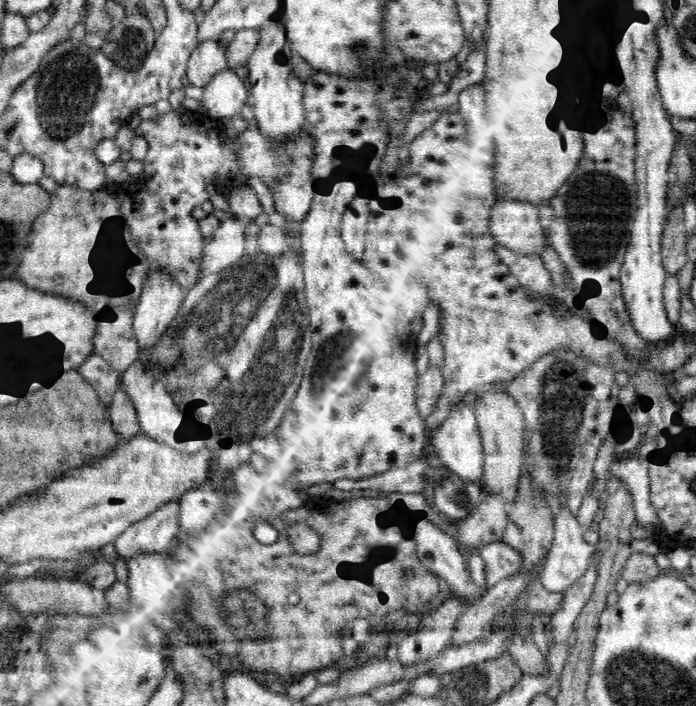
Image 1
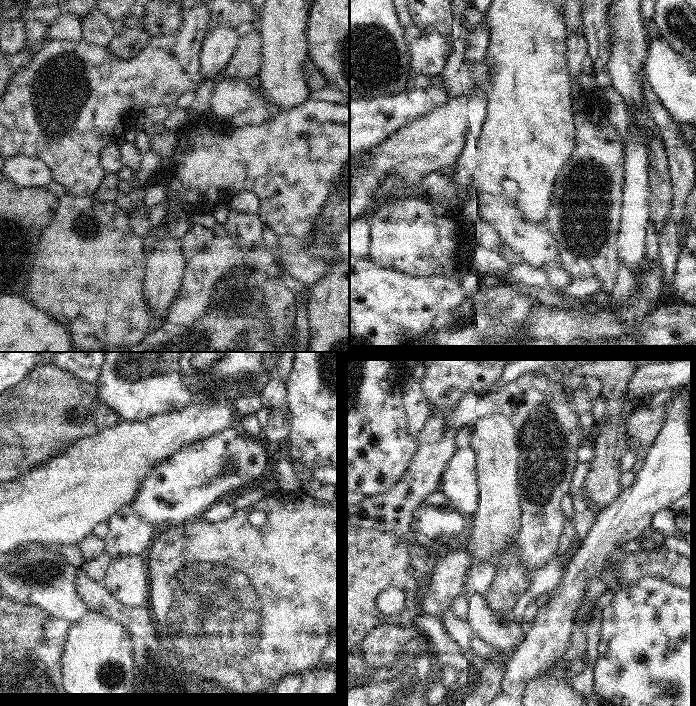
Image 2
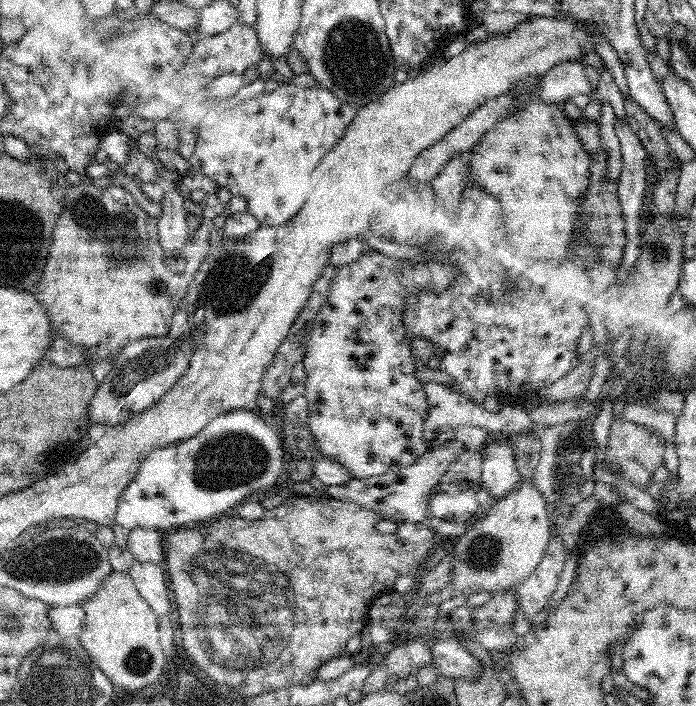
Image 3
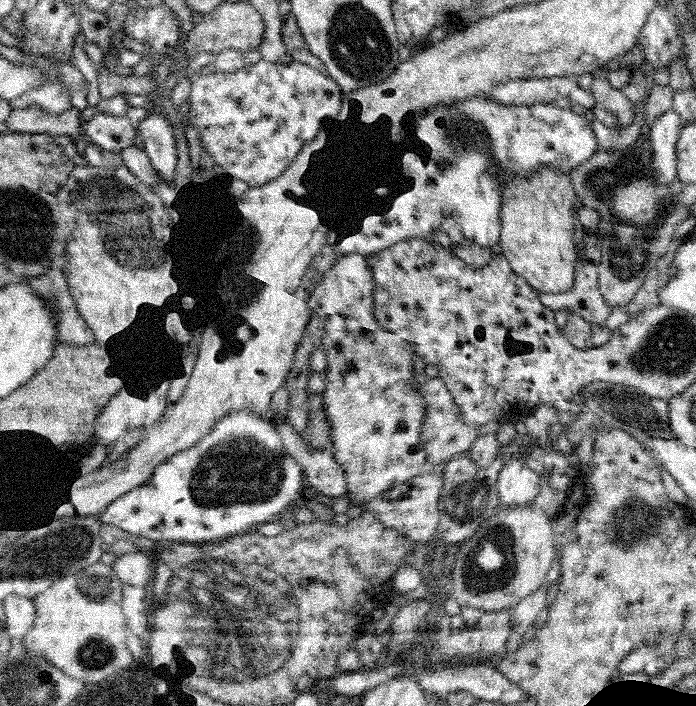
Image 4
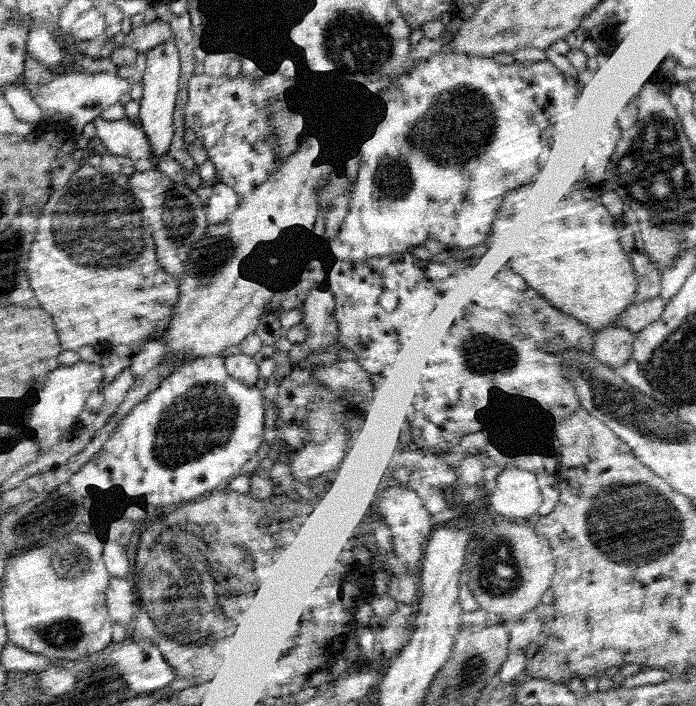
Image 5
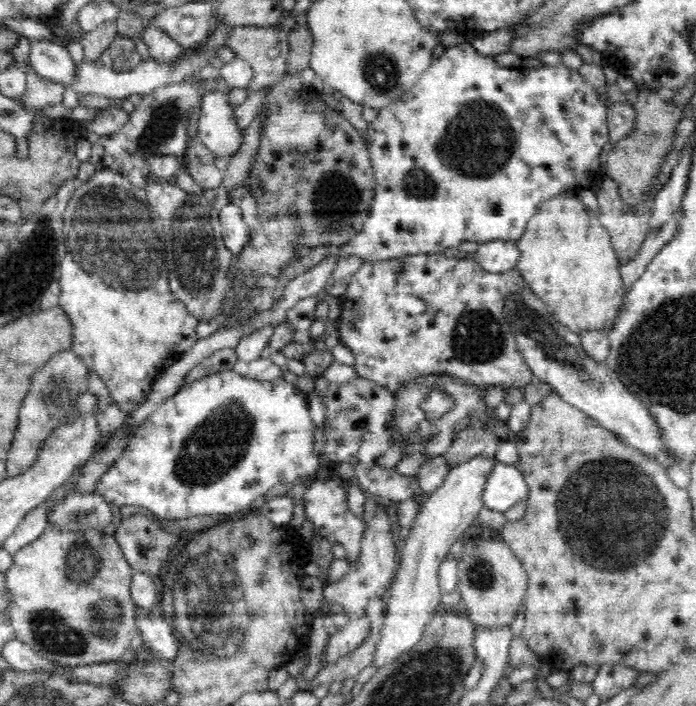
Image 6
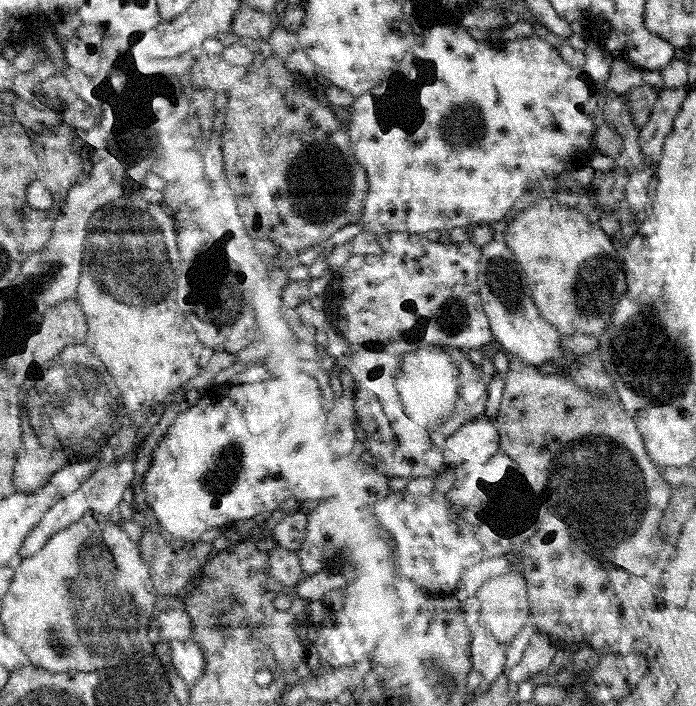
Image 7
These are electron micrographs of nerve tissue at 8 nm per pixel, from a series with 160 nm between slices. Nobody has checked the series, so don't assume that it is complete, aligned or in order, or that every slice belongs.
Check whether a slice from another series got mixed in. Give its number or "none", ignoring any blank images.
none

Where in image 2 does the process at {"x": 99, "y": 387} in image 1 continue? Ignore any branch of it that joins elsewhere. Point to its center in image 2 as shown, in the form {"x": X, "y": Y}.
{"x": 83, "y": 358}

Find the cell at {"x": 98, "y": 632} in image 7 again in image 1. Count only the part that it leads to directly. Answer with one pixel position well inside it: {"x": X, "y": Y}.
{"x": 124, "y": 681}

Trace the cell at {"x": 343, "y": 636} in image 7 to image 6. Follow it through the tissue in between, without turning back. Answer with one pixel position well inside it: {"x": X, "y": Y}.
{"x": 366, "y": 580}

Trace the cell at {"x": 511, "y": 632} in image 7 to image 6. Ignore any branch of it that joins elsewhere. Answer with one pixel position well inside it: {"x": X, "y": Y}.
{"x": 492, "y": 582}

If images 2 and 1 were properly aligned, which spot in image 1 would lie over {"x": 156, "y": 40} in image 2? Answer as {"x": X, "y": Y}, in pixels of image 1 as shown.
{"x": 153, "y": 31}

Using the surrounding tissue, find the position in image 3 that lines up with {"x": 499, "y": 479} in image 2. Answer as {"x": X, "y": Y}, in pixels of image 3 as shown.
{"x": 524, "y": 489}

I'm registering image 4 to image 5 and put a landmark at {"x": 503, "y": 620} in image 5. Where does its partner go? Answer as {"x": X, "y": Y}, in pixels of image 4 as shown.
{"x": 495, "y": 619}

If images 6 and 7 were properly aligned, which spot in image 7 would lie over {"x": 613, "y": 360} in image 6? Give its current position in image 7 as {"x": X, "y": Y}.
{"x": 599, "y": 345}

